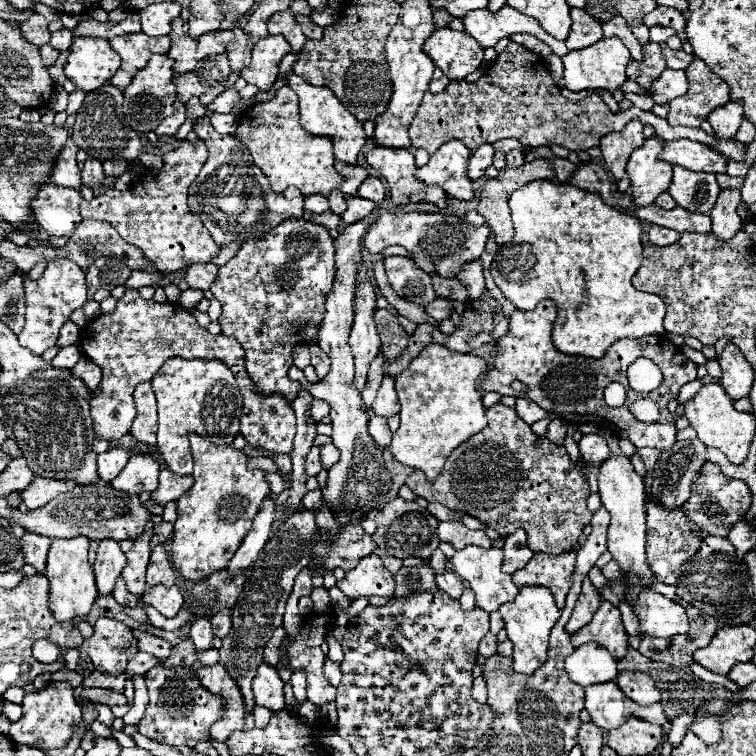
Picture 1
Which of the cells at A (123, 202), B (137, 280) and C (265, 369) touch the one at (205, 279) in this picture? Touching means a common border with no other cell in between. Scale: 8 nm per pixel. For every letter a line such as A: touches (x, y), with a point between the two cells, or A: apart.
A: touches (197, 262)
B: apart
C: touches (214, 278)

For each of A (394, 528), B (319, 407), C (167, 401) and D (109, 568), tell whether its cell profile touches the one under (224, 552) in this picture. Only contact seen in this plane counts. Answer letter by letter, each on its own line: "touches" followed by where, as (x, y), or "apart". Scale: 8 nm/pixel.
A: apart
B: apart
C: touches (207, 439)
D: apart

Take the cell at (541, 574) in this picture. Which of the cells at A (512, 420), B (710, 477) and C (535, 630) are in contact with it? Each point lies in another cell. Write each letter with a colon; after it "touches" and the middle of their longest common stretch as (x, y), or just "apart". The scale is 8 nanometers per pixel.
A: touches (553, 553)
B: apart
C: touches (546, 588)

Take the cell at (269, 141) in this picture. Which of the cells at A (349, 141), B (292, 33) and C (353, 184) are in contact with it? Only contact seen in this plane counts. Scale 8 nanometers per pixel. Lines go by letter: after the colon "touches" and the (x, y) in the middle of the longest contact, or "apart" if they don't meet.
A: touches (305, 128)
B: apart
C: touches (338, 174)

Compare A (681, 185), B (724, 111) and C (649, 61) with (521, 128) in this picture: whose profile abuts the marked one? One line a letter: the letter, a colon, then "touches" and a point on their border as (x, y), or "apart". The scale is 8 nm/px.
A: apart
B: touches (722, 139)
C: apart

